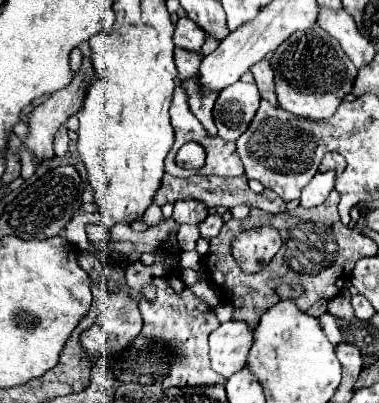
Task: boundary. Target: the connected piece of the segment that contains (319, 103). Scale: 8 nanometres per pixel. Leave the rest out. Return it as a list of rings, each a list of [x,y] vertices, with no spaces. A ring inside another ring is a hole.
[[[308,28],[294,32],[280,48],[272,54],[270,66],[276,72],[276,96],[278,104],[308,120],[326,120],[340,106],[342,98],[350,94],[354,78],[358,74],[352,60],[344,54],[336,38],[328,36],[322,28]]]

